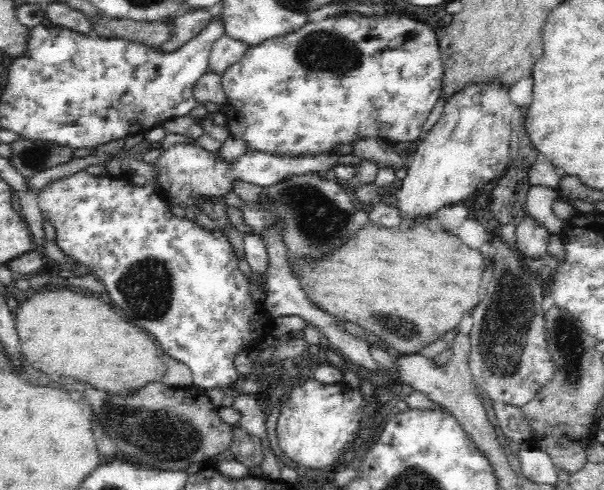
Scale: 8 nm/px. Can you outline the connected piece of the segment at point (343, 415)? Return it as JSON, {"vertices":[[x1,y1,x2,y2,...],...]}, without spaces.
{"vertices":[[307,379,283,402,276,424,281,451,291,461,306,468,323,469,338,464,345,446,357,436,365,405,361,391,348,388,343,383,323,384]]}

